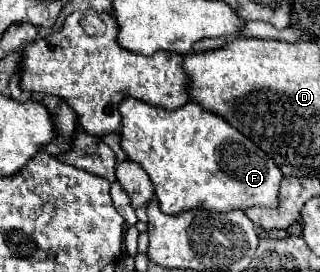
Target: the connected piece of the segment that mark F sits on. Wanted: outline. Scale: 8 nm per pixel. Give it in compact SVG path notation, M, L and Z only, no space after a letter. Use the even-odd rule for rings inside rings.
M131 96L119 104L119 112L123 116L121 146L127 152L127 158L139 162L149 174L155 196L159 198L159 208L165 214L179 214L193 208L213 212L247 210L253 206L275 208L279 204L279 184L283 174L259 146L247 140L247 136L227 124L227 120L223 120L219 114L203 110L197 102L187 102L177 110L167 110L135 100Z

